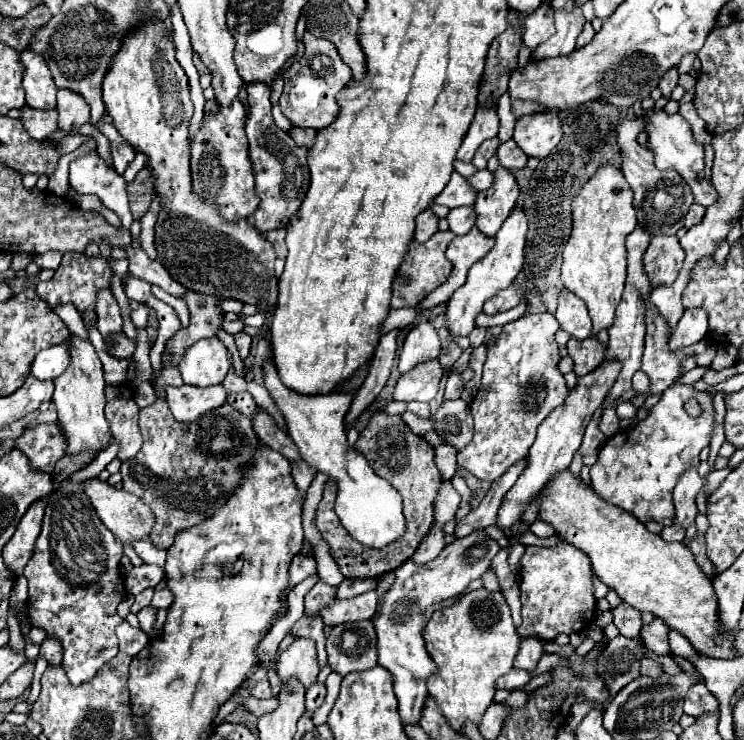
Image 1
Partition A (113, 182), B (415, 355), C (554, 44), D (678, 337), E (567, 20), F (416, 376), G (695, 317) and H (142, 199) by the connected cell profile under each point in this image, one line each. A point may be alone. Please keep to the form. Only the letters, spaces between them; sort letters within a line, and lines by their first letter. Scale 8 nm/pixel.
A
B
C E
D G
F
H

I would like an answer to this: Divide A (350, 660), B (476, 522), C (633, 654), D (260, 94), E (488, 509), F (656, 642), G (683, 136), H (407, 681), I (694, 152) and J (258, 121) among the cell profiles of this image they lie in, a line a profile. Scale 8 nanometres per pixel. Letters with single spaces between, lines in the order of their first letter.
A
B E
C
D J
F
G I
H

